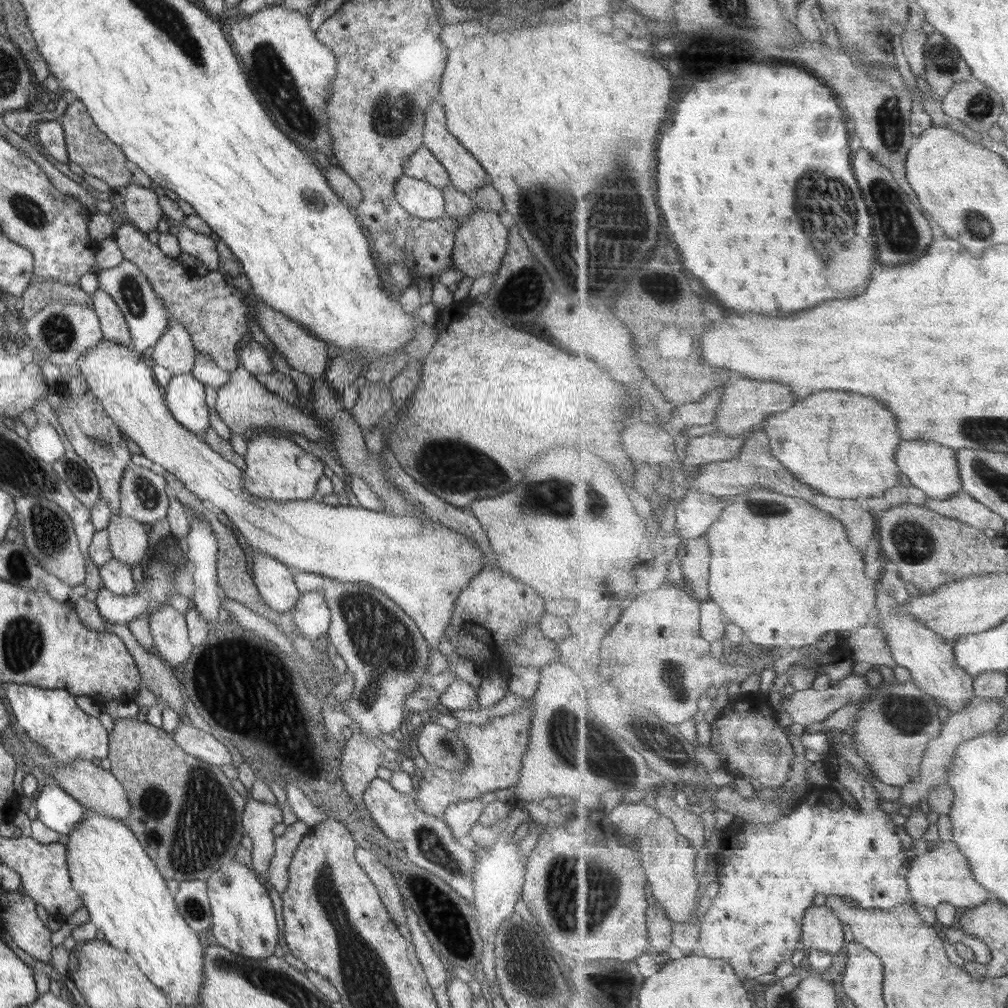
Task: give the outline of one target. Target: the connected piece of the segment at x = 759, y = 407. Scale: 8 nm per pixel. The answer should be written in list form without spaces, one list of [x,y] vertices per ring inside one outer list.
[[[741,377],[735,383],[721,386],[722,401],[718,408],[716,421],[713,426],[715,432],[734,437],[747,433],[753,428],[757,428],[761,423],[775,413],[789,410],[795,406],[796,394],[790,389],[790,386],[780,382],[753,380],[747,377]]]

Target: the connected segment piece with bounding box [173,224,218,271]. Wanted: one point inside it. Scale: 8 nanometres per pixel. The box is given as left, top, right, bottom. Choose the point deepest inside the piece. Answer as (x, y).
(201, 246)

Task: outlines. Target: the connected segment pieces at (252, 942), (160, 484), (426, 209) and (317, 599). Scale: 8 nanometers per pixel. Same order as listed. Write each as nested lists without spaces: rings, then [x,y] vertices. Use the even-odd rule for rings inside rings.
[[[231,860],[204,881],[211,913],[211,936],[233,954],[249,959],[267,958],[277,946],[275,914],[263,885],[241,863]]]
[[[128,463],[120,480],[121,515],[141,525],[153,525],[166,518],[169,497],[162,476],[147,467]]]
[[[399,176],[394,180],[393,194],[411,216],[428,221],[444,214],[442,191],[425,181]]]
[[[307,592],[299,595],[292,612],[292,619],[299,636],[314,641],[326,635],[330,623],[330,612],[321,592]]]

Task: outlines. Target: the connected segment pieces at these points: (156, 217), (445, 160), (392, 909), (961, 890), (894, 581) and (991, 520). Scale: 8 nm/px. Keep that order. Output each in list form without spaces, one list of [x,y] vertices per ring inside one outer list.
[[[129,184],[125,190],[124,211],[131,225],[144,234],[156,230],[157,222],[165,219],[158,205],[157,190],[153,187],[145,189],[137,184]]]
[[[439,101],[425,107],[422,144],[439,161],[455,190],[467,194],[489,183],[487,174],[479,163],[447,132],[445,113]]]
[[[359,847],[355,849],[354,859],[377,889],[380,901],[388,912],[390,919],[398,928],[405,926],[403,902],[401,902],[401,896],[399,896],[399,892],[395,888],[393,876],[387,872],[387,868],[379,862],[375,853]]]
[[[941,840],[935,849],[909,860],[909,867],[907,882],[915,904],[935,908],[941,902],[948,902],[968,910],[985,904],[992,896],[987,887],[976,881],[968,858],[955,841]]]
[[[885,570],[883,574],[885,574],[883,579],[878,580],[876,584],[879,598],[872,623],[877,624],[886,634],[886,640],[891,645],[893,660],[897,665],[910,671],[911,680],[921,690],[936,698],[944,714],[963,710],[976,696],[974,677],[955,662],[955,646],[925,626],[914,614],[910,614],[909,610],[904,610],[904,606],[911,598],[911,594],[905,588],[905,582],[893,570]]]
[[[961,489],[954,497],[947,500],[935,500],[928,497],[926,507],[959,521],[977,527],[980,530],[992,529],[995,532],[1003,532],[1005,518],[991,511],[988,506],[975,500],[965,489]]]

